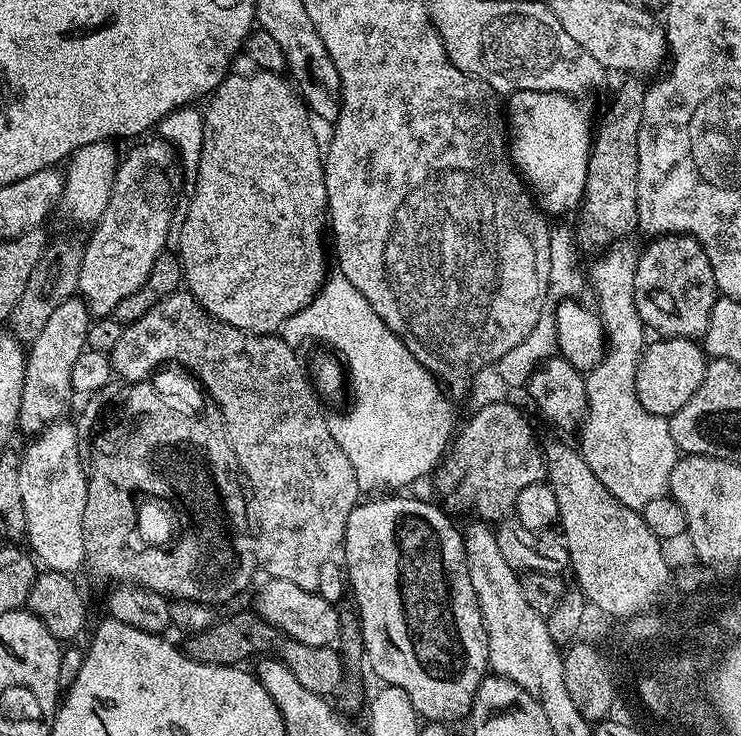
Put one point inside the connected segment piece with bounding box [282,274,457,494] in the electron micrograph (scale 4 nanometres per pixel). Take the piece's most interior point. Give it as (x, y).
(399, 426)

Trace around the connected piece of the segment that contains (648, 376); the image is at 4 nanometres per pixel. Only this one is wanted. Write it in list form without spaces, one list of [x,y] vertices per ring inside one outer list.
[[[656,338],[645,347],[644,357],[640,359],[636,375],[636,393],[638,402],[650,410],[650,414],[673,416],[690,398],[694,398],[694,390],[702,386],[706,353],[696,340],[686,338]]]

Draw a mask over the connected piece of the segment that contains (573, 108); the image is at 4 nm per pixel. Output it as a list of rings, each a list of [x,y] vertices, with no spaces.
[[[522,90],[513,92],[506,100],[506,128],[510,133],[508,150],[512,164],[520,173],[525,185],[530,189],[537,208],[552,216],[564,216],[577,209],[584,198],[584,183],[588,177],[588,153],[594,132],[588,129],[588,118],[583,108],[573,97],[560,92],[535,92]]]

